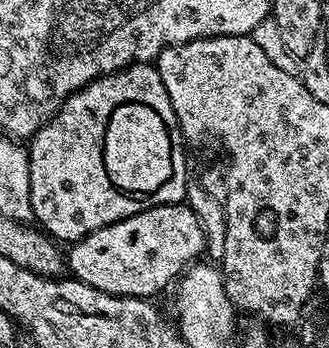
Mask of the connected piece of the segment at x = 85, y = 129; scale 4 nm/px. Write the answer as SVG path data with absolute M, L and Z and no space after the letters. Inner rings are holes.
M147 62L105 74L71 94L60 111L26 146L35 221L64 244L78 242L95 230L122 221L124 218L116 212L114 202L106 200L106 168L110 172L124 172L122 176L126 176L128 164L138 166L138 160L104 160L104 150L108 152L110 146L120 148L120 144L132 148L134 144L128 132L132 132L132 124L136 122L138 140L140 136L150 136L150 140L154 140L150 150L160 152L160 160L164 160L168 156L168 140L160 116L170 118L170 114L174 114L174 104L170 104L170 96L166 96L166 84L162 84L155 65Z

